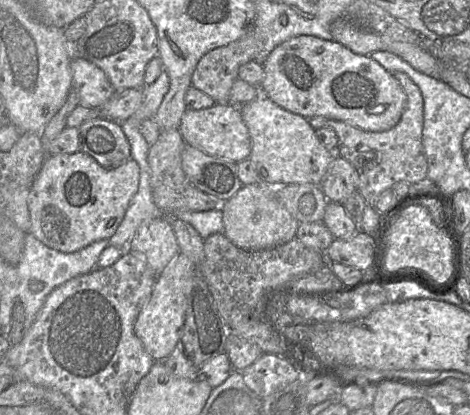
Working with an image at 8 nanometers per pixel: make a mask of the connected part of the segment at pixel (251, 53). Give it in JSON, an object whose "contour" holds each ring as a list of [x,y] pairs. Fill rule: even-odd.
{"contour":[[[251,25],[244,35],[226,46],[215,48],[207,52],[198,62],[191,78],[191,86],[202,91],[216,104],[230,104],[230,91],[234,81],[238,78],[239,68],[254,61],[263,49],[263,33]]]}

